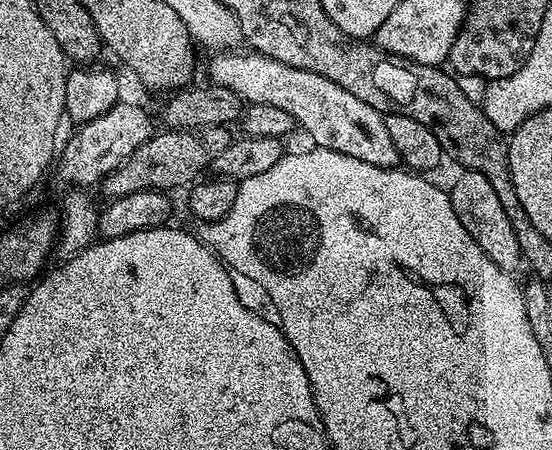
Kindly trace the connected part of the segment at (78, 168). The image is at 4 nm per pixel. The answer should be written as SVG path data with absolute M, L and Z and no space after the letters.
M127 99L121 100L118 104L114 107L110 107L110 111L106 111L106 115L98 115L98 119L90 119L85 125L79 126L75 130L76 134L73 135L72 138L69 139L68 142L63 142L62 148L59 150L58 153L58 165L60 161L60 177L62 180L68 184L68 187L84 187L80 185L96 185L99 186L101 182L103 182L105 177L108 177L112 174L113 171L119 167L120 164L124 161L125 157L128 157L134 151L138 151L138 147L142 147L142 143L146 143L153 135L154 135L154 128L152 129L152 117L150 114L147 113L146 110L143 109L140 105L131 105Z

